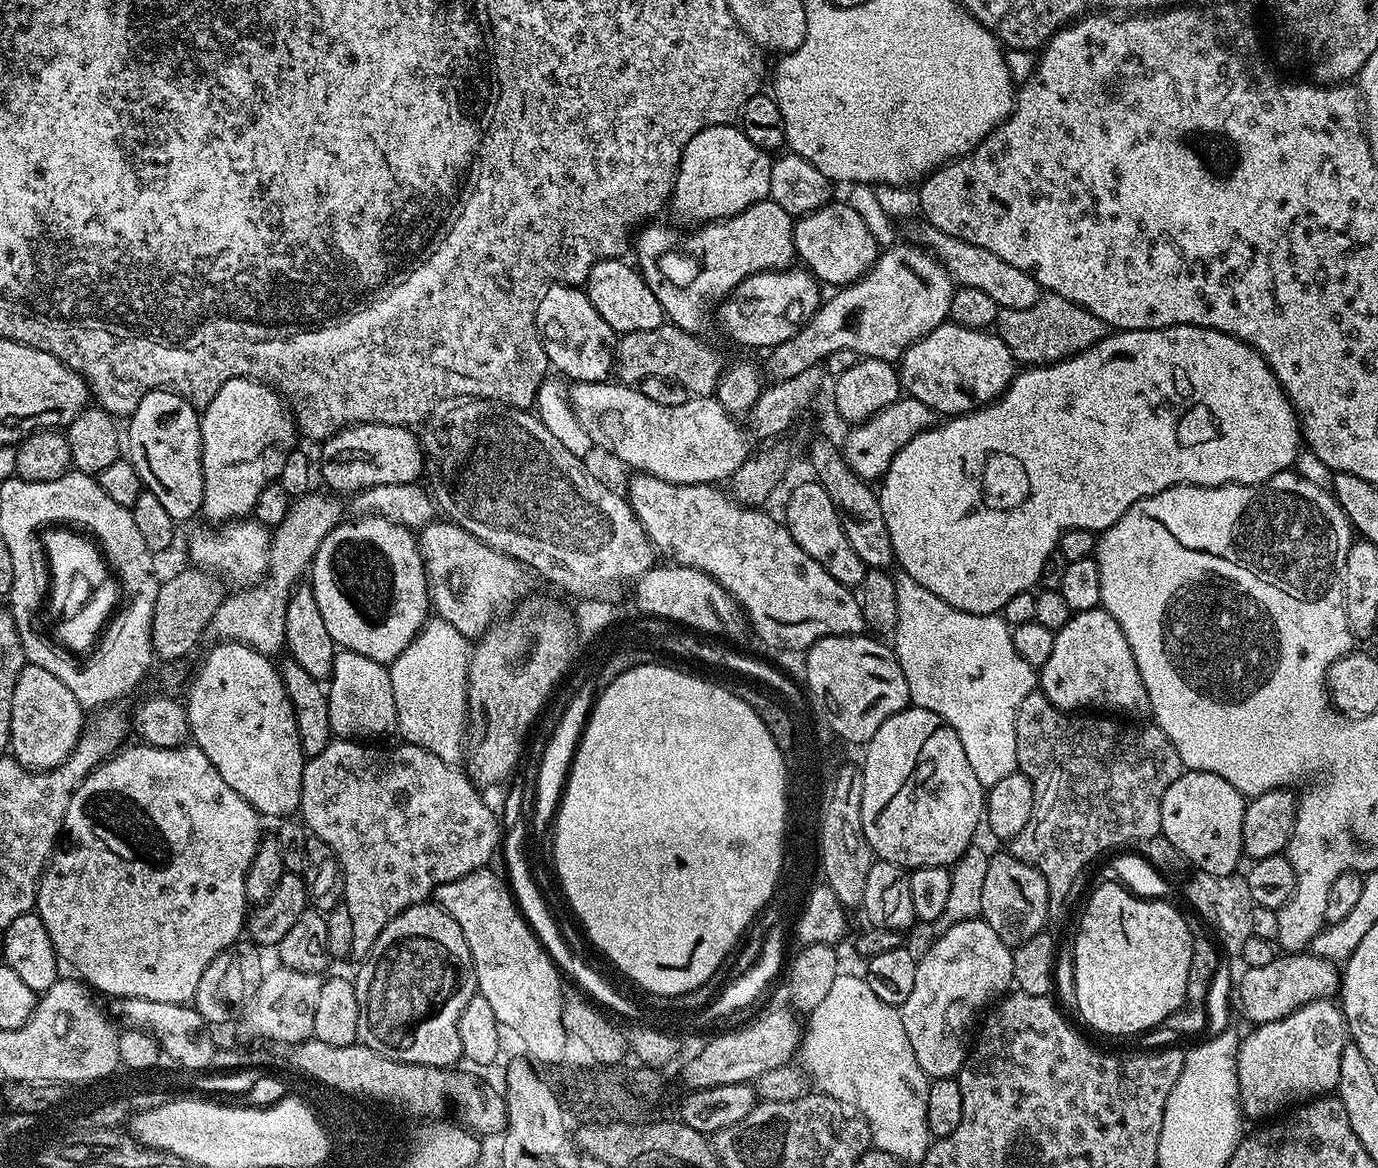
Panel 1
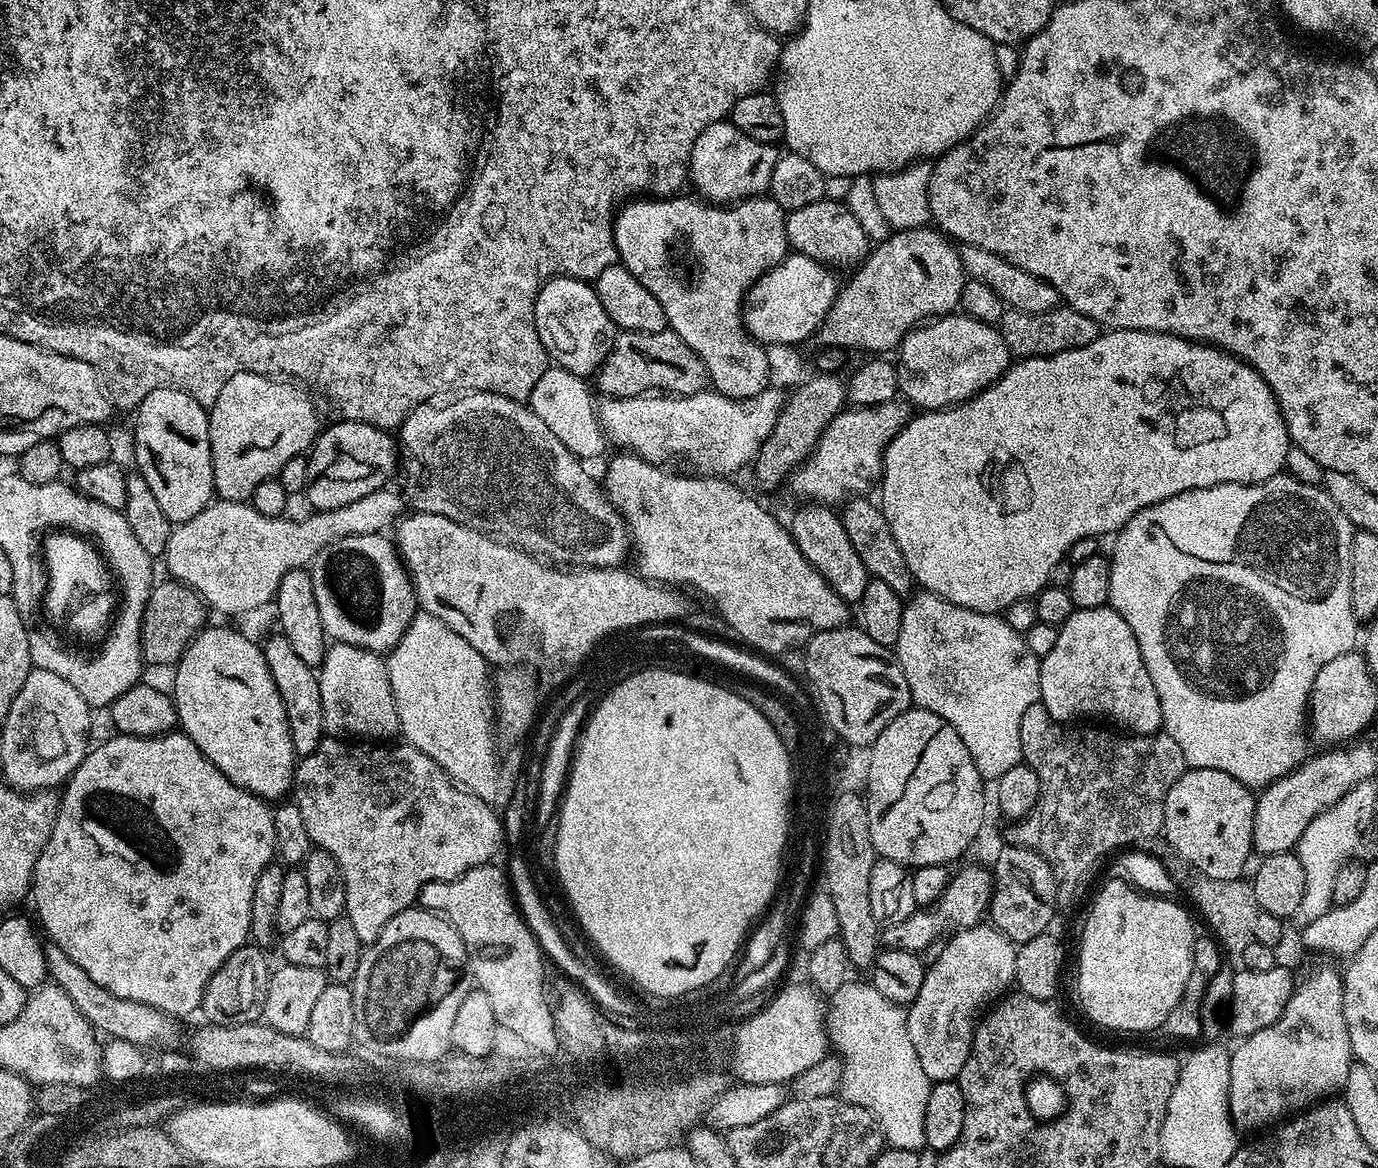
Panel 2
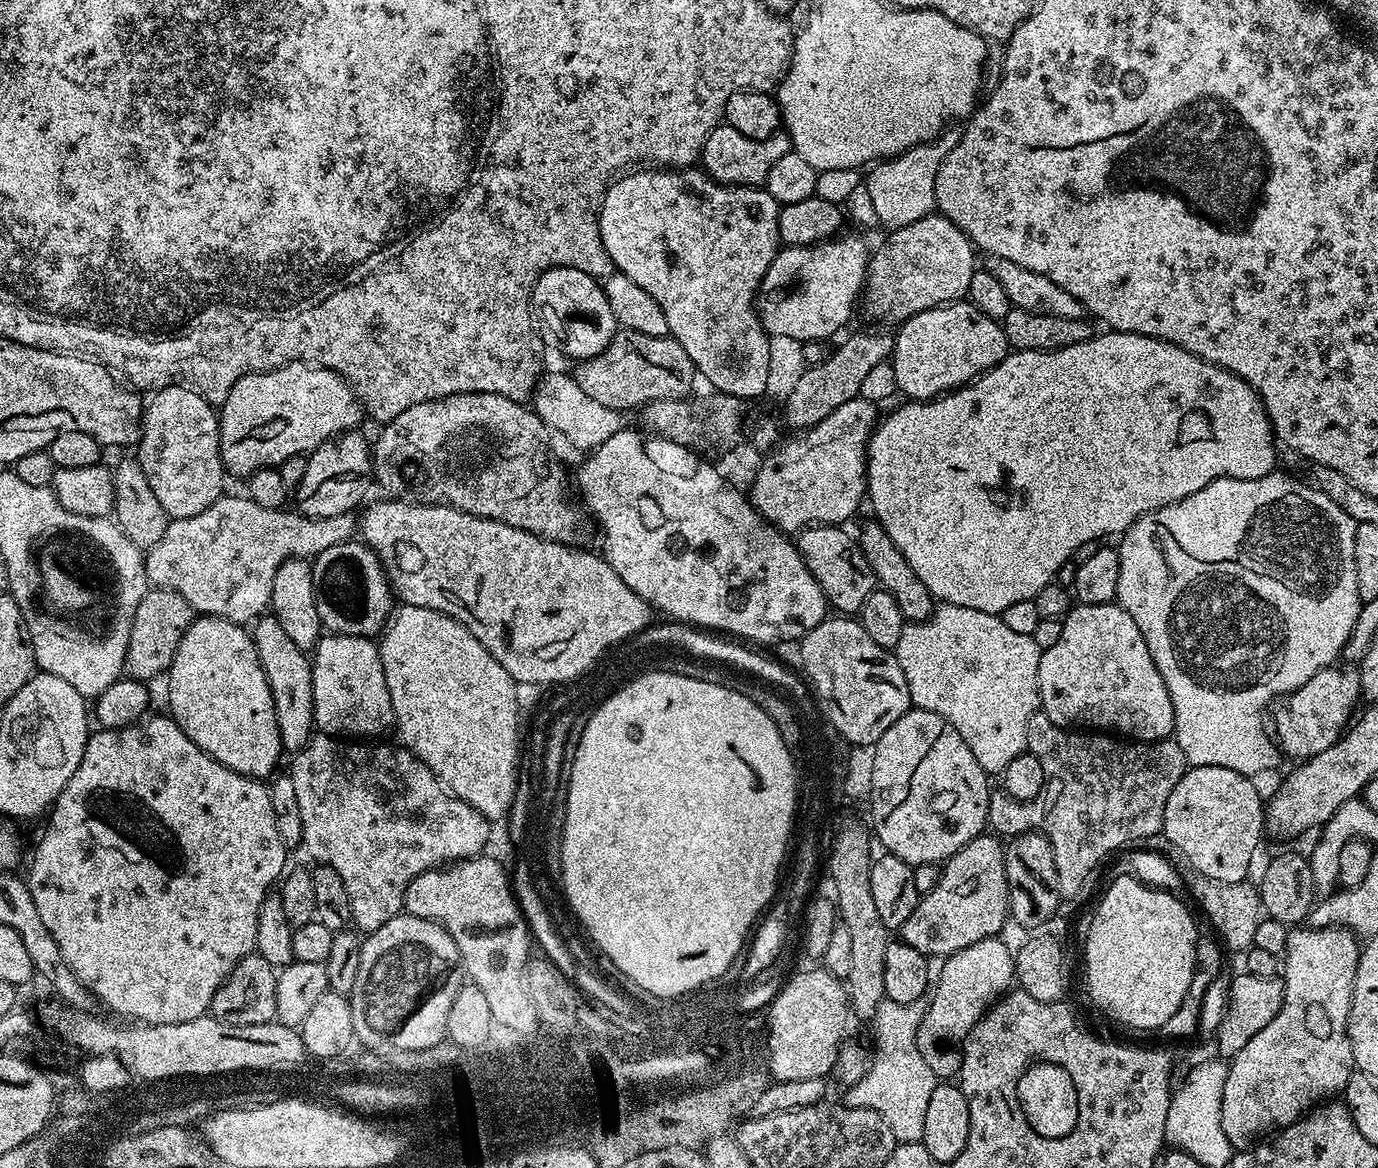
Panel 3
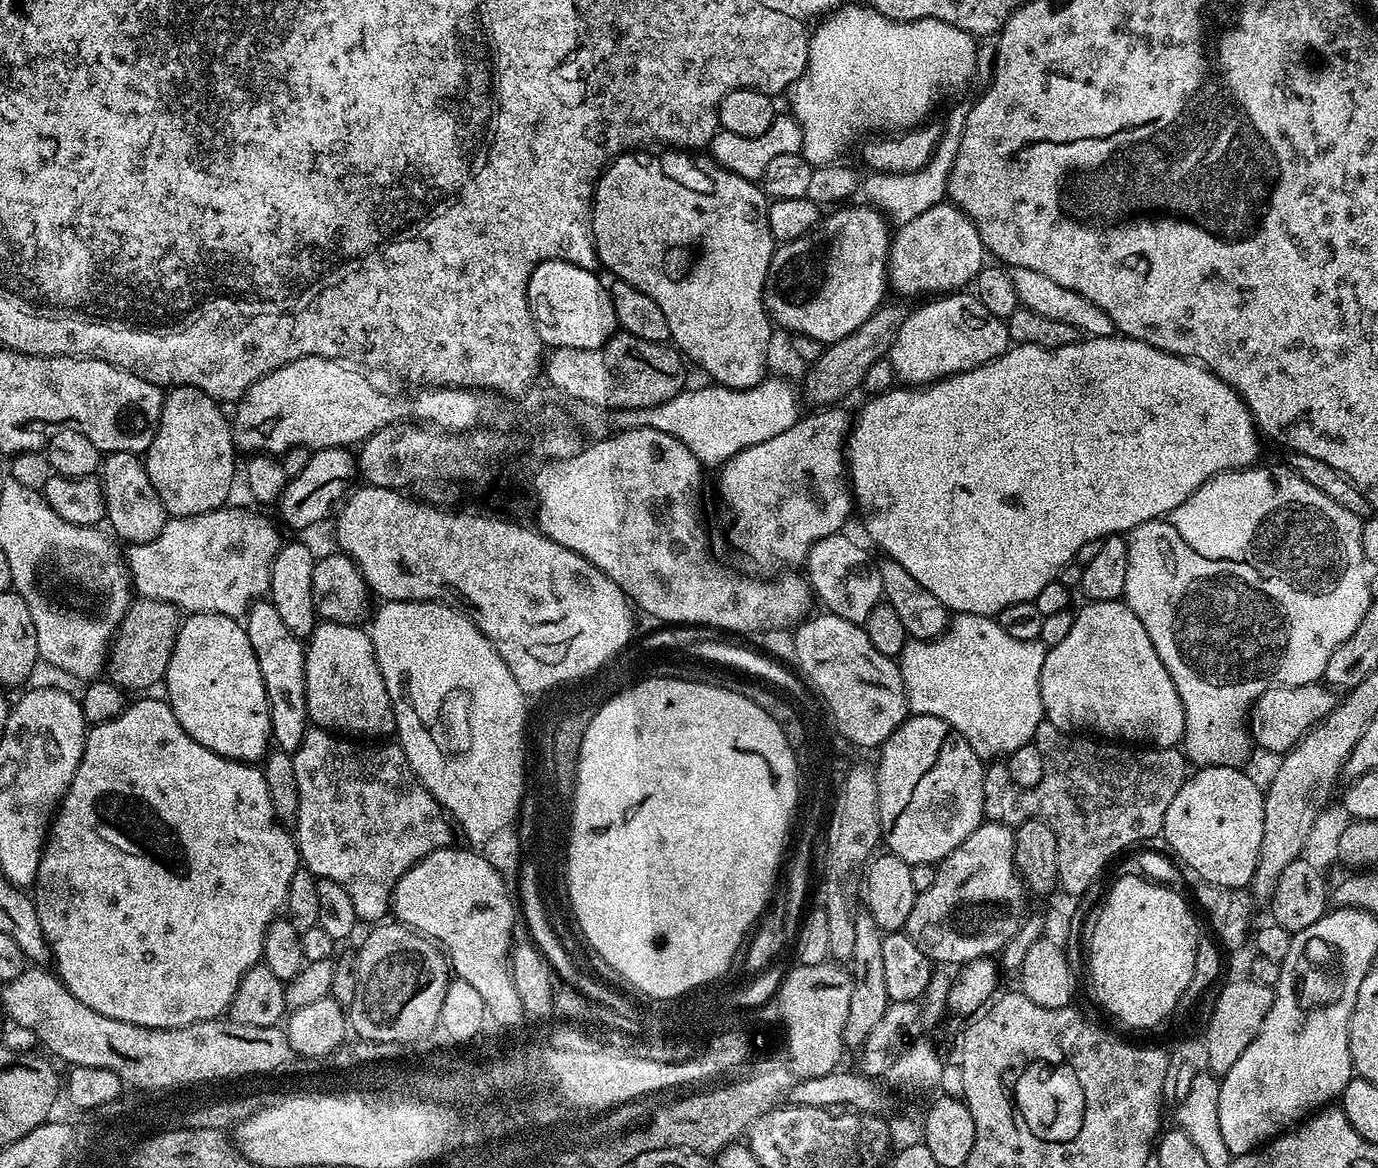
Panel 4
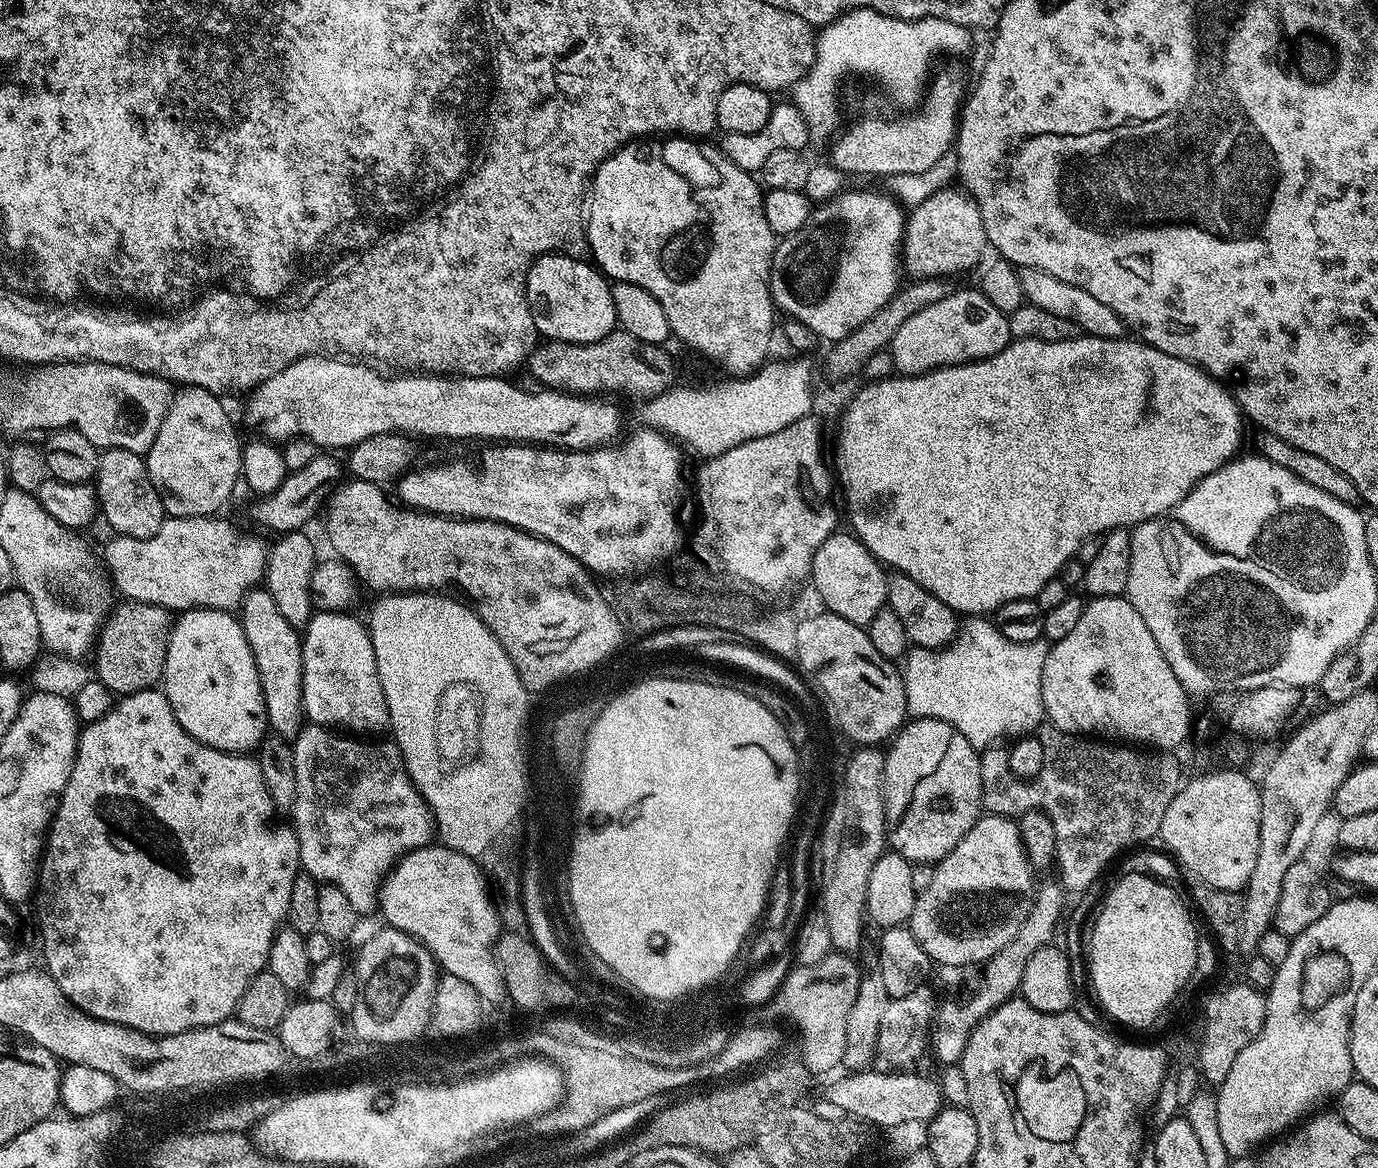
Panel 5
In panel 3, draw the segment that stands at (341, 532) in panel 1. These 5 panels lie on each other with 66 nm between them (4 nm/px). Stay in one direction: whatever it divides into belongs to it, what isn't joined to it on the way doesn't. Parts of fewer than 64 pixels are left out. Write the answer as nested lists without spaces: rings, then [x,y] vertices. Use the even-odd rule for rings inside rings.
[[[363,542],[330,546],[311,561],[318,618],[329,633],[376,638],[394,612],[394,593],[376,553]]]

